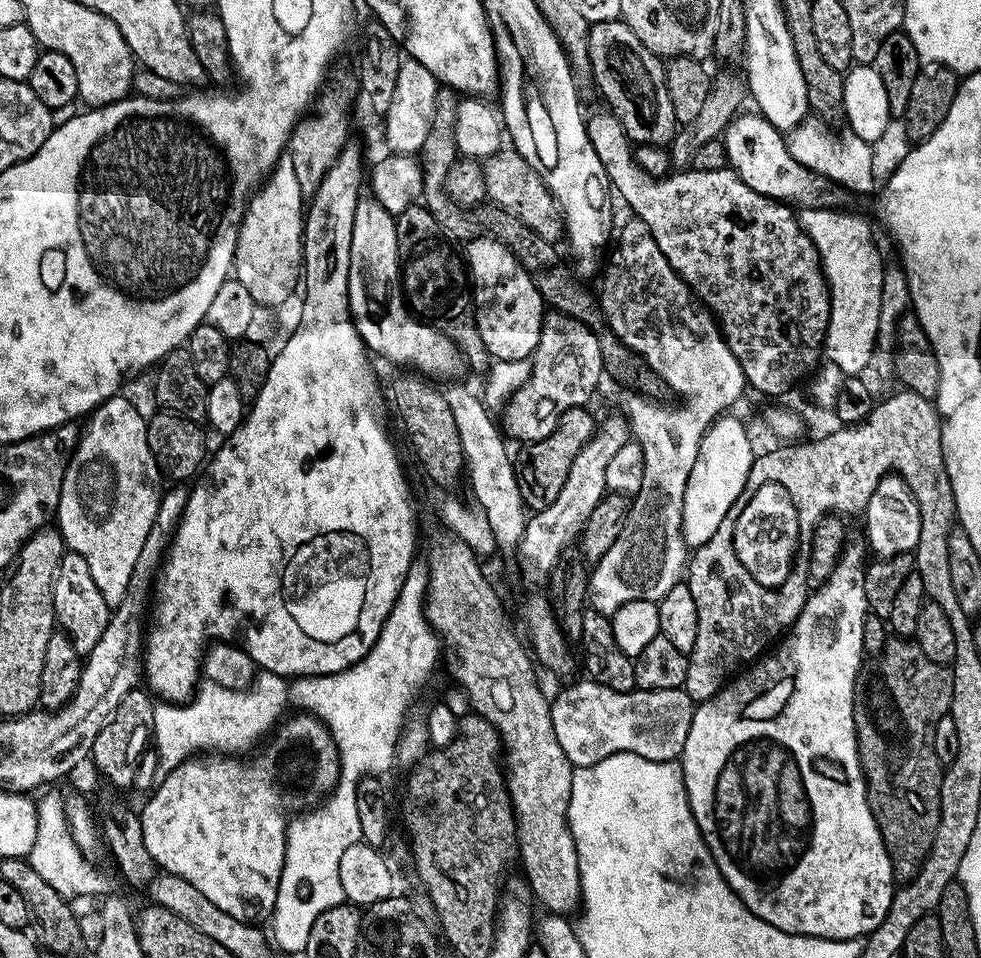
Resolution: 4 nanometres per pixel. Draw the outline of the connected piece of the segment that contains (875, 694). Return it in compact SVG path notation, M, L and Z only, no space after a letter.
M908 638L889 639L881 655L856 678L856 749L860 755L860 770L864 773L864 787L868 789L868 805L884 839L893 873L904 882L911 880L922 866L938 830L945 767L935 753L934 734L939 719L949 715L953 694L951 667L930 662L920 647Z

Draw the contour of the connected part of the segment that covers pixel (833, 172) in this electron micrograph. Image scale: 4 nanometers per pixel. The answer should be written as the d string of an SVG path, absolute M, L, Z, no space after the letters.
M805 118L787 137L788 153L810 162L820 176L834 181L843 189L854 192L868 192L872 188L872 148L867 140L858 138L851 130L844 130L839 136L831 132L829 125L819 118Z

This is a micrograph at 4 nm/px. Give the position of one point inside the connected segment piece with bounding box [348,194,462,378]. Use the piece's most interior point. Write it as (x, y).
(383, 319)

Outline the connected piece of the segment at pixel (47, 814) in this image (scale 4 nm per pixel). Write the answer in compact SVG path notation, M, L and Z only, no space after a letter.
M50 790L42 800L37 801L37 832L34 846L28 855L31 866L54 890L58 891L64 899L73 899L82 896L109 895L112 884L108 875L92 864L87 864L87 857L74 842L72 832L68 828L68 820L65 814L65 799Z

